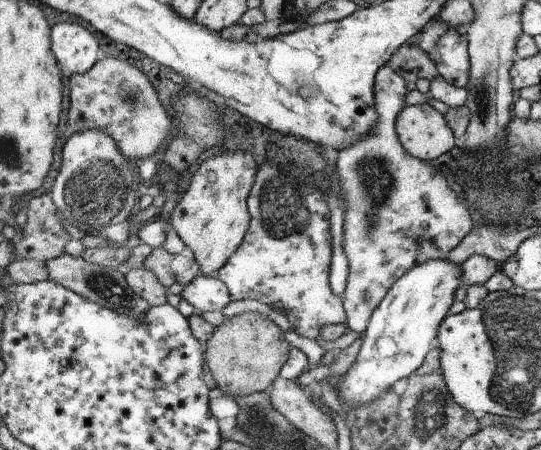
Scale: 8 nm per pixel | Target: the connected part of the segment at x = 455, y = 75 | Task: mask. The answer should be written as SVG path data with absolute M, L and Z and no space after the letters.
M436 17L411 42L431 58L449 84L463 88L470 82L469 41L455 28Z

